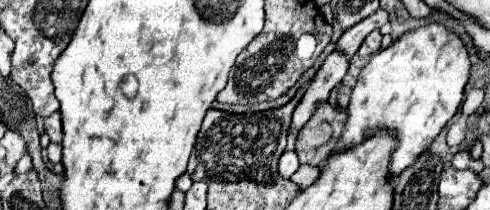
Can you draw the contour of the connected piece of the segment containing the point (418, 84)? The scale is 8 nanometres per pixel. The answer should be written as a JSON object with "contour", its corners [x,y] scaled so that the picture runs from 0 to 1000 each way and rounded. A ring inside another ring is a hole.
{"contour":[[[878,105],[869,124],[820,162],[792,229],[780,229],[771,257],[763,257],[755,295],[739,324],[710,495],[710,581],[702,638],[682,714],[702,714],[710,695],[739,676],[751,638],[763,638],[763,619],[776,600],[800,610],[812,638],[812,705],[796,771],[796,829],[812,838],[820,800],[833,800],[849,762],[849,743],[857,743],[865,714],[878,705],[882,667],[894,648],[906,590],[931,543],[935,505],[943,495],[947,410],[955,400],[959,371],[959,314],[963,305],[955,229],[943,200],[943,181],[894,105]]]}

